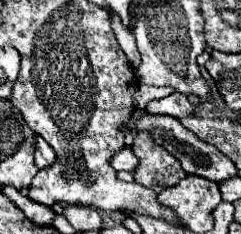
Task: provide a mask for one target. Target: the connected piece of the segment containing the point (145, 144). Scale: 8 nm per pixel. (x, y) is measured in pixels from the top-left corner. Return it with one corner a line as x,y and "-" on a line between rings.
141,131
135,135
133,151
139,157
139,167
135,169
135,181
143,187
153,189
155,193
177,185
187,173
181,169
181,163
167,153
167,149
161,149
149,131

